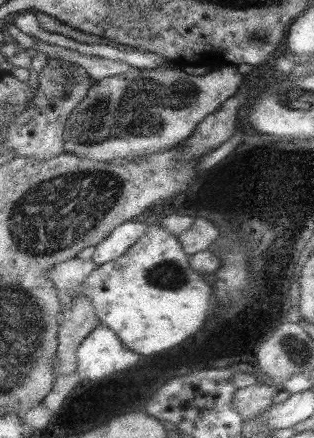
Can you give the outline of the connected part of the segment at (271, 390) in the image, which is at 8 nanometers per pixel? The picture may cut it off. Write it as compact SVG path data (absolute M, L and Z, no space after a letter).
M260 382L257 385L240 389L233 402L246 421L255 420L264 411L268 411L274 406L274 398L282 389L282 387L277 387L274 384L270 386Z

